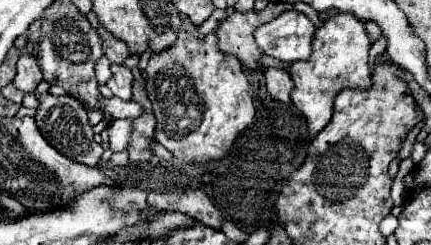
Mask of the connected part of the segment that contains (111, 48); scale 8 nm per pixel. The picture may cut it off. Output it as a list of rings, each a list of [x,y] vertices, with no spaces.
[[[100,26],[96,28],[96,32],[98,32],[100,38],[102,38],[102,50],[104,50],[104,56],[106,56],[110,62],[114,62],[114,64],[122,64],[122,62],[130,56],[130,52],[126,50],[126,46],[124,46],[122,42],[118,42],[114,36],[110,36],[108,32],[102,32]]]

